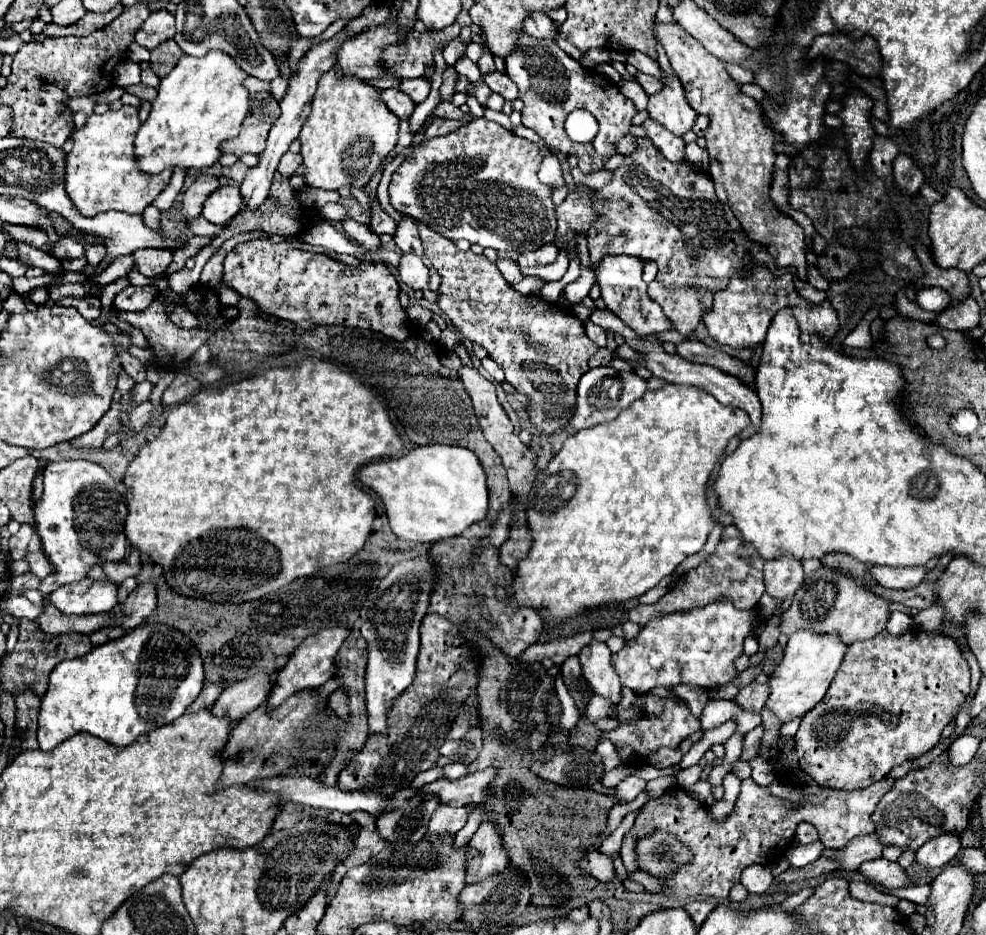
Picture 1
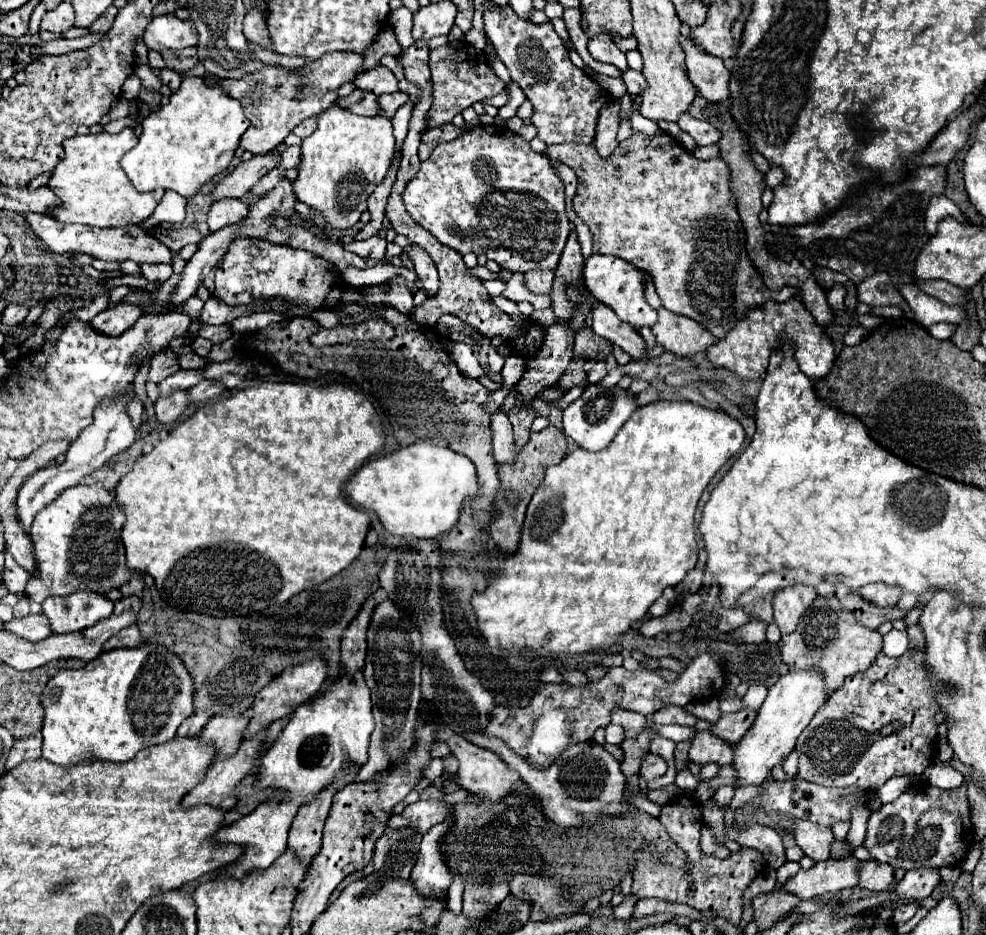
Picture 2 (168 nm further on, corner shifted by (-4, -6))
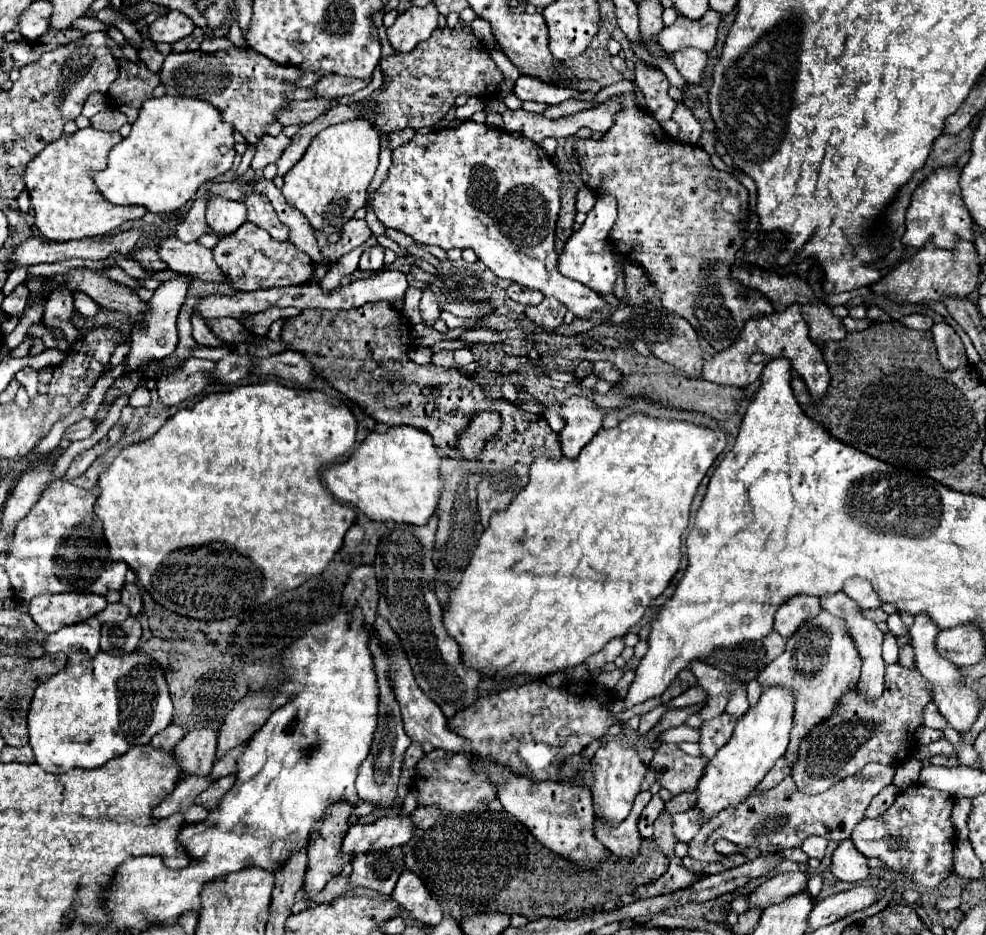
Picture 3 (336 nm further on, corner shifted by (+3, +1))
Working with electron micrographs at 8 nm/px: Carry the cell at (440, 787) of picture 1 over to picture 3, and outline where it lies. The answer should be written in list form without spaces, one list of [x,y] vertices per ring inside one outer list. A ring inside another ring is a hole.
[[[382,816],[372,824],[352,824],[344,842],[344,854],[368,854],[368,852],[382,852],[394,846],[402,846],[412,838],[412,820],[410,816]]]

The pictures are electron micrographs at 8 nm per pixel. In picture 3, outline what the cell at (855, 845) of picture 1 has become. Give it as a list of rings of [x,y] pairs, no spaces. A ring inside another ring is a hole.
[[[802,872],[792,874],[776,874],[768,878],[764,884],[760,884],[750,896],[748,896],[748,908],[766,910],[772,904],[780,904],[784,898],[798,894],[806,888],[806,876]]]

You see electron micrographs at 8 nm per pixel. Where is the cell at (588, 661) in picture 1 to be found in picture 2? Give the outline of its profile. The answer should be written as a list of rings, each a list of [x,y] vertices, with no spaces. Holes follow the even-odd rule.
[[[615,707],[611,709],[611,723],[617,723],[625,729],[625,737],[637,737],[643,731],[645,725],[645,715],[623,709],[623,707]]]

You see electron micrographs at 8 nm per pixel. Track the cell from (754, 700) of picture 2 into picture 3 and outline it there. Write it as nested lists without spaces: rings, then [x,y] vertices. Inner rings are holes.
[[[732,684],[732,696],[728,700],[728,706],[726,706],[726,714],[732,714],[736,718],[740,718],[746,710],[748,710],[748,700],[746,700],[746,688],[742,684]]]

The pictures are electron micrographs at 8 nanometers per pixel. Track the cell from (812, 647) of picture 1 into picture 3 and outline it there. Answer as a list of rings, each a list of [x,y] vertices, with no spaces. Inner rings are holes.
[[[776,686],[762,692],[758,704],[738,720],[730,742],[718,750],[718,754],[710,760],[706,774],[698,782],[696,788],[698,800],[694,808],[700,812],[700,824],[706,824],[724,808],[738,806],[740,802],[744,802],[760,784],[760,780],[770,772],[776,760],[784,756],[792,730],[792,714],[794,714],[792,692]]]

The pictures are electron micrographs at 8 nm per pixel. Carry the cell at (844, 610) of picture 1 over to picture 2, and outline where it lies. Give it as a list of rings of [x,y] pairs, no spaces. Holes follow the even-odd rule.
[[[819,595],[799,619],[797,629],[793,633],[783,635],[779,641],[781,659],[789,667],[797,667],[797,669],[819,667],[825,671],[829,693],[839,689],[845,677],[867,669],[875,661],[881,647],[883,647],[883,635],[877,629],[859,625],[855,615],[847,611],[835,595],[831,597]]]

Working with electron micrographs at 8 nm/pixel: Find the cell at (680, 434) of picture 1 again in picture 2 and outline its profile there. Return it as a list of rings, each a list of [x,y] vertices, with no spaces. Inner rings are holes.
[[[655,401],[655,403],[639,407],[629,417],[629,421],[619,429],[615,439],[605,449],[587,451],[583,447],[577,447],[557,467],[549,467],[543,483],[537,487],[533,501],[527,507],[521,545],[519,545],[517,553],[505,557],[503,565],[499,561],[493,561],[491,569],[497,569],[495,583],[489,583],[485,593],[477,593],[471,599],[475,615],[477,615],[479,631],[489,641],[489,645],[509,649],[513,655],[517,655],[521,649],[529,647],[529,649],[535,651],[537,657],[545,657],[545,659],[553,659],[553,657],[559,657],[563,653],[577,655],[577,653],[583,653],[583,651],[595,651],[595,649],[611,647],[617,641],[619,633],[625,633],[635,621],[639,621],[647,613],[651,603],[663,593],[665,587],[681,583],[685,573],[695,567],[697,553],[699,553],[697,535],[695,535],[697,503],[701,499],[701,493],[709,485],[711,477],[741,449],[743,441],[745,441],[743,425],[725,411],[707,409],[707,407],[691,403],[691,401],[685,401],[685,403]]]

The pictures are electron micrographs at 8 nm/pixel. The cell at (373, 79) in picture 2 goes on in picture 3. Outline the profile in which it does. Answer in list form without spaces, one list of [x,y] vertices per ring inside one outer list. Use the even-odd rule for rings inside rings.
[[[328,76],[328,78],[320,78],[312,86],[312,90],[314,90],[316,98],[340,98],[346,94],[354,94],[366,86],[368,86],[368,82],[356,82],[356,78]]]

